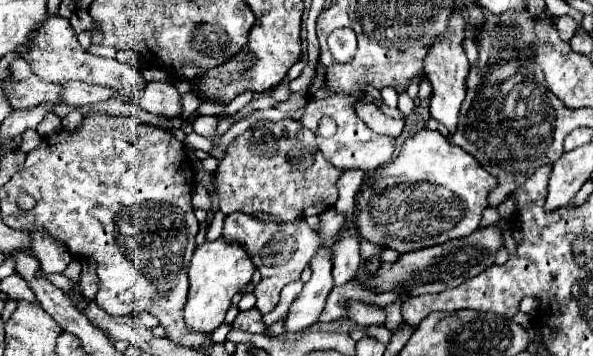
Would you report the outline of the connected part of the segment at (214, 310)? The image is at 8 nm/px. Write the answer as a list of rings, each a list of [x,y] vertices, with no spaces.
[[[219,238],[215,242],[203,242],[201,246],[197,246],[187,272],[189,294],[183,306],[183,318],[187,328],[201,334],[213,334],[223,324],[225,314],[231,306],[231,298],[251,280],[253,270],[255,266],[249,254],[239,244],[225,242],[223,238]]]

